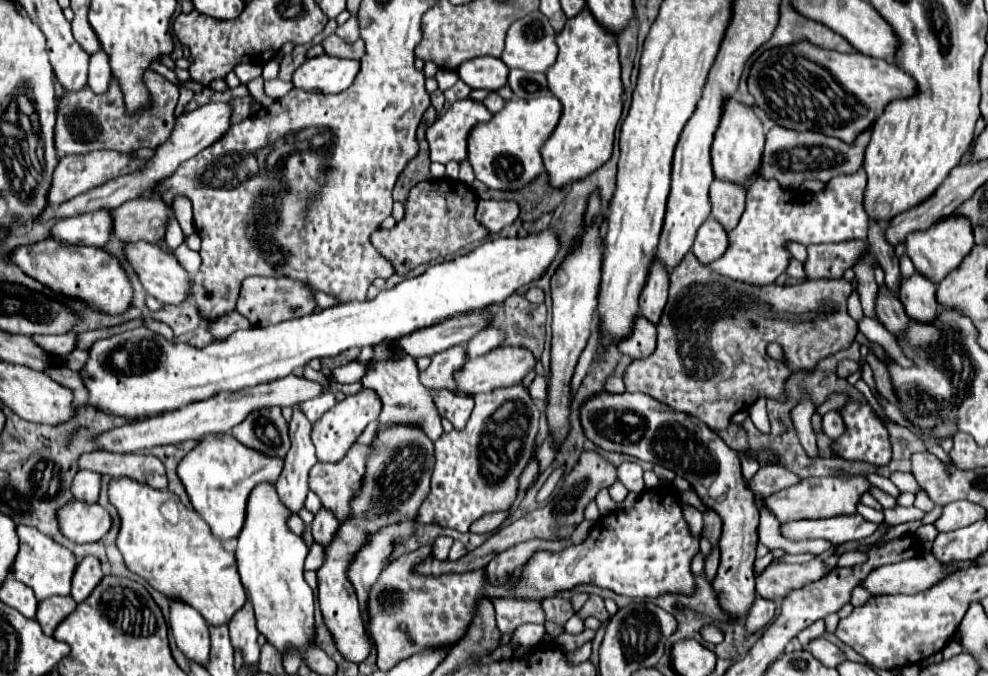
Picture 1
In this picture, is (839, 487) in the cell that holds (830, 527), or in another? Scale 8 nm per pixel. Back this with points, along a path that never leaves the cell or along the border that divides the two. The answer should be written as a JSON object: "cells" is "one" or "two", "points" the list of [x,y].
{"cells":"two","points":[[781,523],[805,519],[831,518],[832,516],[852,515],[857,513]]}

